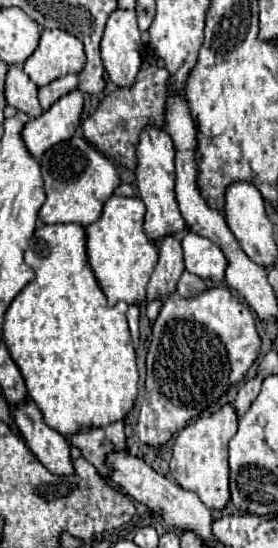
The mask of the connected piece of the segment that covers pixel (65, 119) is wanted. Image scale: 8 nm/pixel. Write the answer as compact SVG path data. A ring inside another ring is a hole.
M73 90L65 98L59 98L37 120L35 118L29 120L21 130L21 138L25 142L27 152L35 160L41 160L47 148L55 146L57 142L69 140L75 128L79 126L81 110L83 110L83 94L79 90Z

